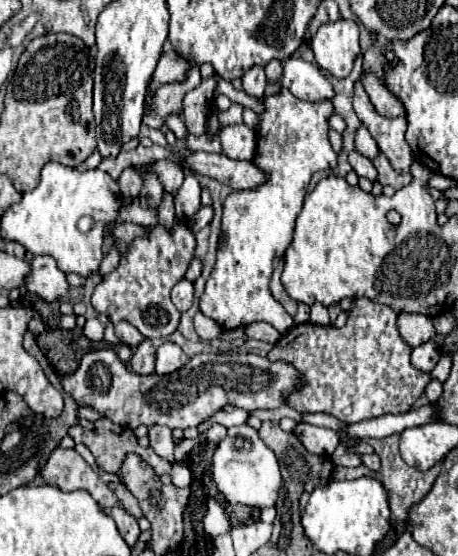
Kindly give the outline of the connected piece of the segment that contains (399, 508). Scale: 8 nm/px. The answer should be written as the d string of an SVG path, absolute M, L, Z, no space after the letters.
M389 435L385 439L369 439L367 443L375 449L375 453L381 459L381 471L379 471L381 477L379 479L385 485L385 489L389 491L389 507L391 507L391 513L395 515L397 521L407 521L409 509L413 505L417 505L431 491L431 487L433 487L433 483L435 483L435 479L437 479L437 475L441 471L441 465L431 467L427 473L421 473L421 471L409 467L401 459L401 455L399 455L399 435Z

